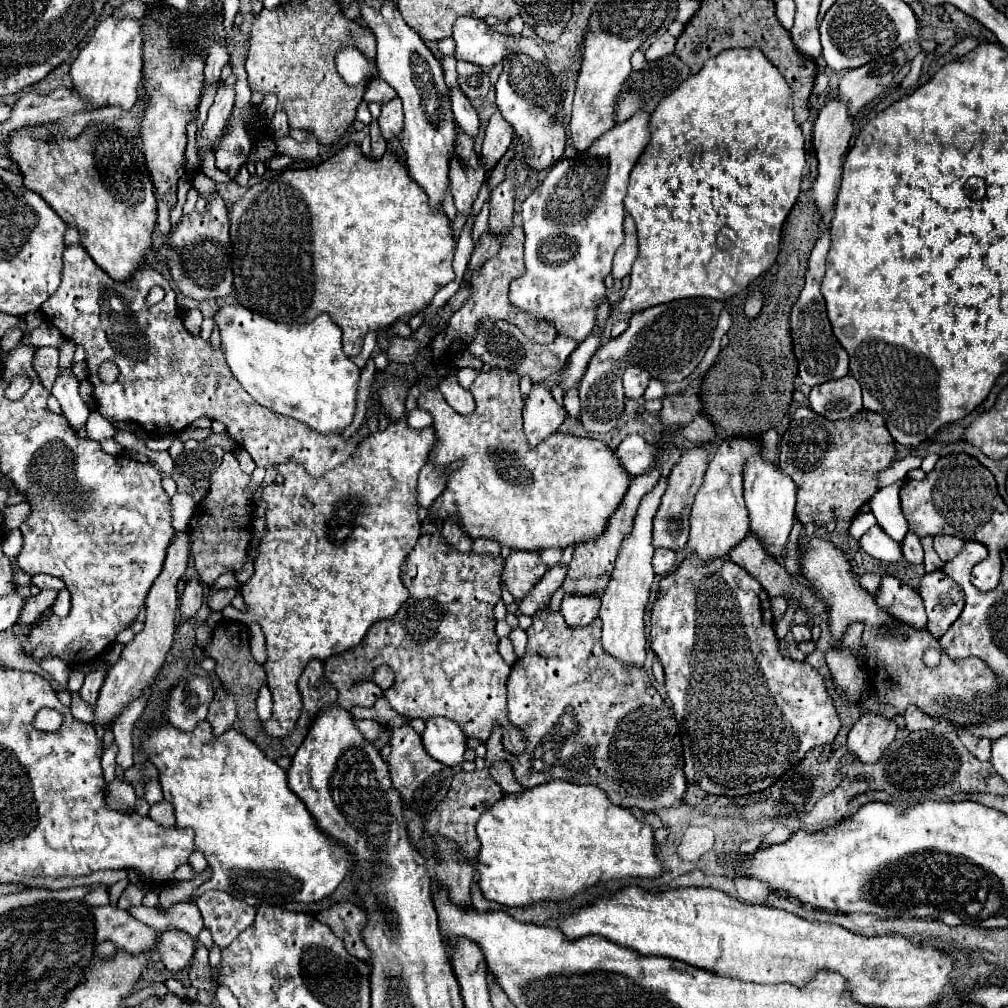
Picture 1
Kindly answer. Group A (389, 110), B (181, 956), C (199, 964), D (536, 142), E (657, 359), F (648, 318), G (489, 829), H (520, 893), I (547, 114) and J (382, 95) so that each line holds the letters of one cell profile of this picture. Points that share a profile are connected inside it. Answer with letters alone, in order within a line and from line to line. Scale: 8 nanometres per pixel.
A
B
C
D I
E F
G H
J

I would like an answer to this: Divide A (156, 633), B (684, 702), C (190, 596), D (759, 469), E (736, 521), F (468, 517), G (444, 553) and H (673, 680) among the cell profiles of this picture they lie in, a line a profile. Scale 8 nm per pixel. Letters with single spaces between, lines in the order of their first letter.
A
B H
C
D
E
F
G

